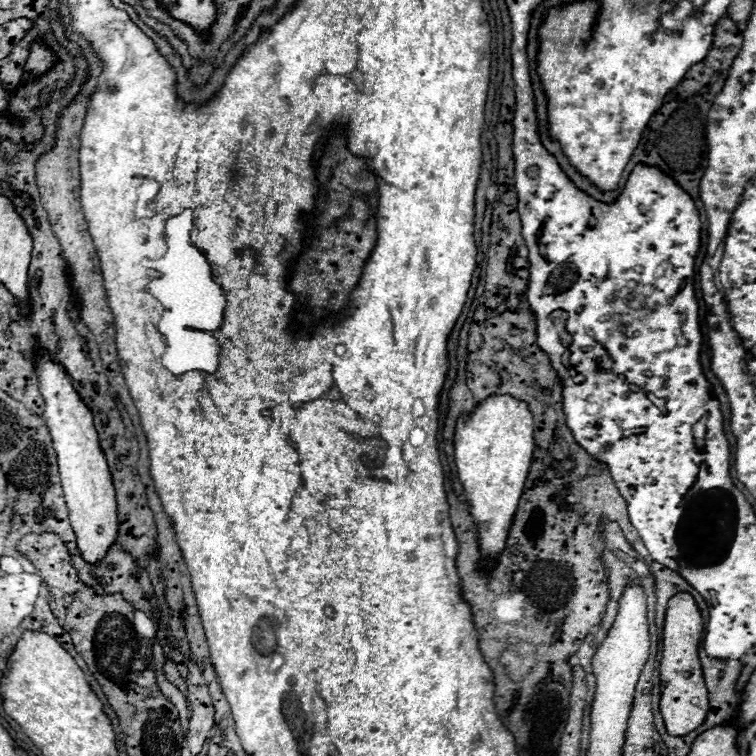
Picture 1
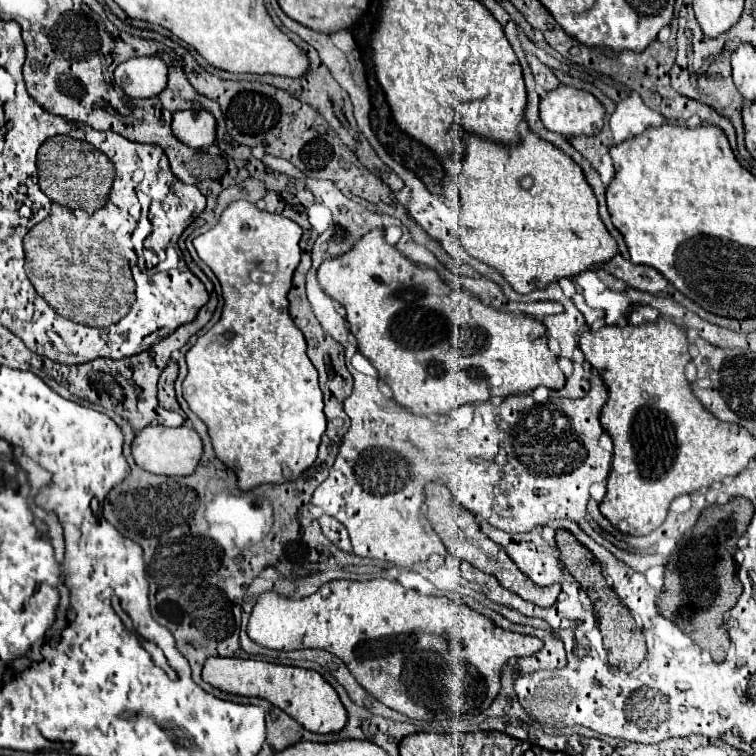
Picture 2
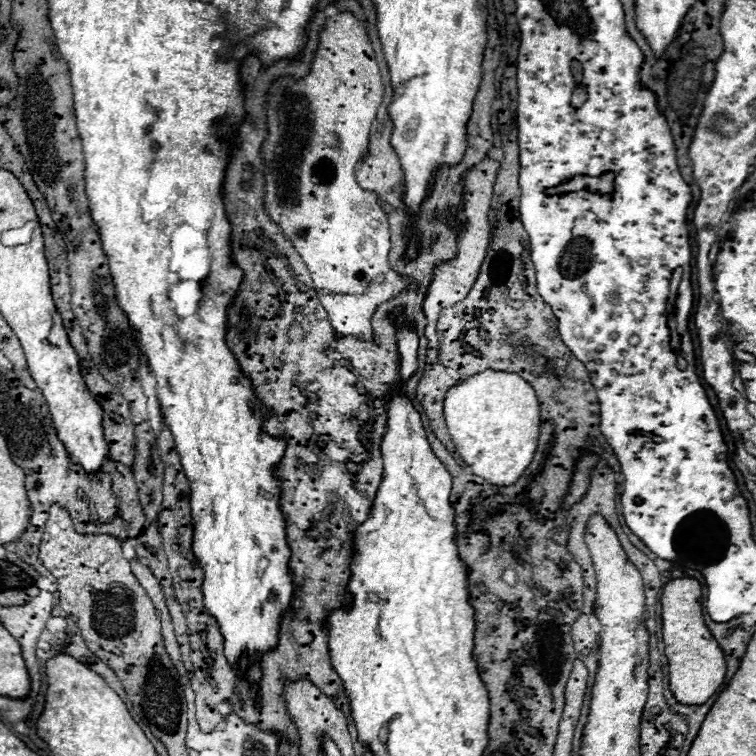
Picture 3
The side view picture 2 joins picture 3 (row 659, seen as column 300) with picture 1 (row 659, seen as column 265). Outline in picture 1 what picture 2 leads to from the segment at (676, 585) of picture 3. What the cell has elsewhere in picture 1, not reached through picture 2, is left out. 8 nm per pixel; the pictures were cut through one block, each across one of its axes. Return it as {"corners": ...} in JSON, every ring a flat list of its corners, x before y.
{"corners":[[686,592,672,596,666,610,666,622,662,632,664,656,660,660,660,714,670,736,686,736,704,724,708,714,708,690,702,678,702,666,698,658,698,644,702,638,702,616,694,598]]}

